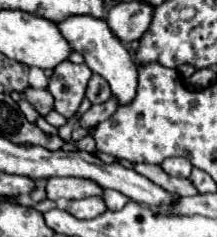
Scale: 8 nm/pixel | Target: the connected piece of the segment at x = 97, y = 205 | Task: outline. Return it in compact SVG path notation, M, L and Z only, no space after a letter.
M88 197L80 201L70 201L66 211L76 219L94 219L106 211L106 205L102 197Z

